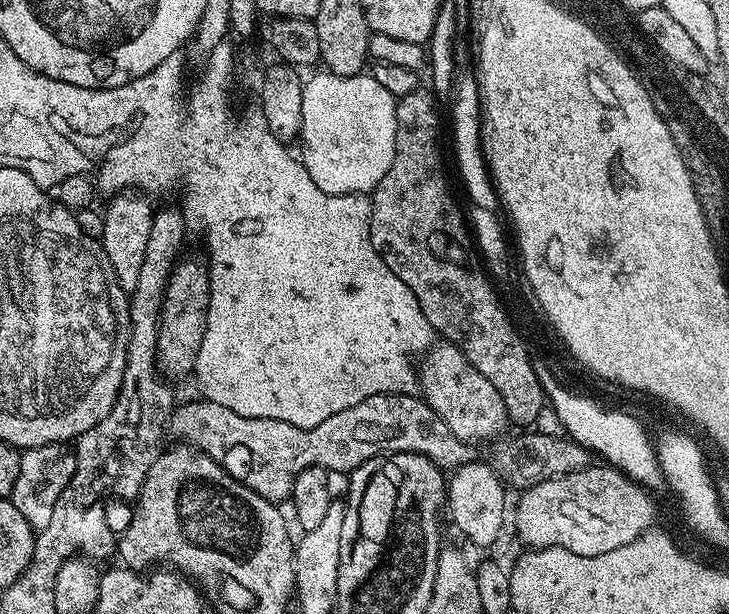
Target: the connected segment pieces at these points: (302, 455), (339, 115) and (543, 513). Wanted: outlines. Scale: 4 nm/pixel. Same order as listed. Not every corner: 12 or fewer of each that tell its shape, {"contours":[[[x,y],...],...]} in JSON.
{"contours":[[[416,394],[326,422],[246,418],[195,398],[170,432],[254,494],[287,501],[308,467],[350,474],[413,452],[473,459]],[[371,74],[307,77],[314,186],[370,194],[396,153],[397,97]],[[589,466],[525,488],[532,550],[597,556],[653,527],[653,497]]]}

